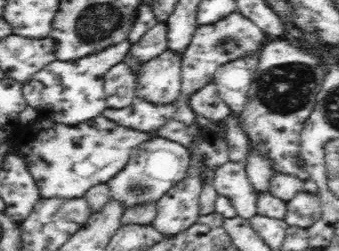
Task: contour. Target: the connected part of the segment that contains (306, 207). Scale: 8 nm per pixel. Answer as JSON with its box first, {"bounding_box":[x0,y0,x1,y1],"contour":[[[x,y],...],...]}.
{"bounding_box":[284,191,321,229],"contour":[[[301,191],[286,201],[284,220],[294,228],[308,229],[321,219],[321,204],[317,194]]]}

